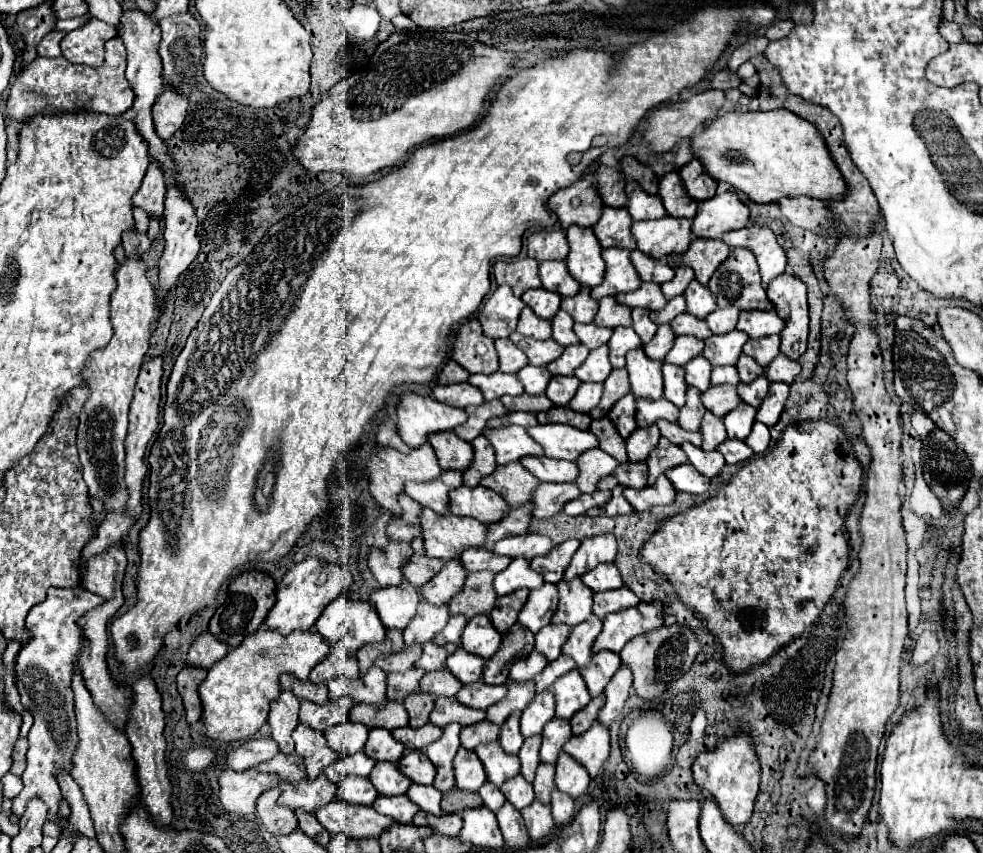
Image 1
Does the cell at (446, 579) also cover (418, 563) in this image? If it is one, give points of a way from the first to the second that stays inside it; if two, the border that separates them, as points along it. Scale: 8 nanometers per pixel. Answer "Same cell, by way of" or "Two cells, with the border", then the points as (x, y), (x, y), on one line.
Two cells, with the border (419, 589), (420, 587), (426, 585), (427, 582), (430, 582), (431, 578), (434, 578), (435, 574), (439, 573), (439, 570), (443, 569), (445, 561)

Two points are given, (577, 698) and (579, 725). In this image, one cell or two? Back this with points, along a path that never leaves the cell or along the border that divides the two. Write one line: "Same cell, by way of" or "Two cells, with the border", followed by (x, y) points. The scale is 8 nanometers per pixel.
Two cells, with the border (569, 721), (573, 717), (573, 714), (575, 714), (575, 712), (582, 710), (585, 706), (587, 706), (587, 704), (589, 704), (592, 697)

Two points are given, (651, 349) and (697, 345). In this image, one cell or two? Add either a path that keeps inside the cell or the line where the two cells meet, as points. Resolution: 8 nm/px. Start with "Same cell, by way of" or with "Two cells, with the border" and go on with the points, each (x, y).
Two cells, with the border (664, 361), (664, 359), (667, 357), (667, 354), (669, 353), (669, 350), (671, 350), (671, 348), (674, 346), (676, 336)

